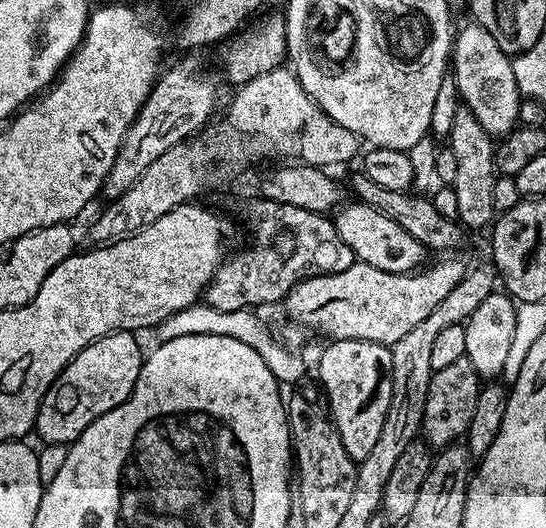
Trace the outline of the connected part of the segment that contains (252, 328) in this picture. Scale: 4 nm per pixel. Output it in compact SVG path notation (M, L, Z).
M197 303L189 306L188 309L180 310L174 313L172 317L166 318L162 323L158 324L154 329L156 334L155 340L162 342L164 340L172 340L175 337L184 336L226 336L236 337L238 341L243 341L246 345L252 345L260 357L263 357L265 363L271 369L279 384L294 383L300 380L306 369L303 359L294 354L285 344L282 344L277 336L272 335L269 327L257 316L257 312L246 308L244 310L224 311L212 309L205 303Z

